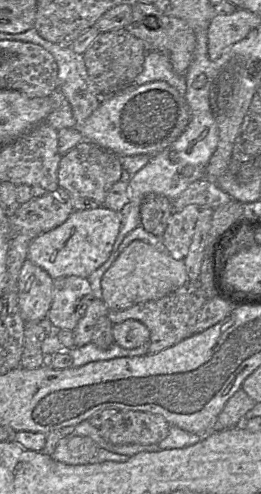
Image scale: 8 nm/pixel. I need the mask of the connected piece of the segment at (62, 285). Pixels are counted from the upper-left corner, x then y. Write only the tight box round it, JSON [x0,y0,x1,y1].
[47,276,93,331]

